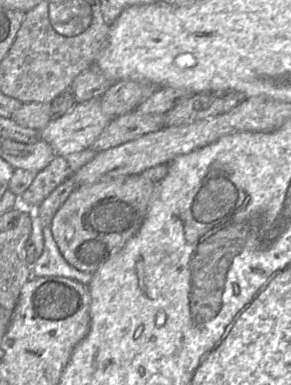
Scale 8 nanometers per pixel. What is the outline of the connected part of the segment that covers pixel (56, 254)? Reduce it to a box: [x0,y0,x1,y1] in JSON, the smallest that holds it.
[31,224,93,286]

